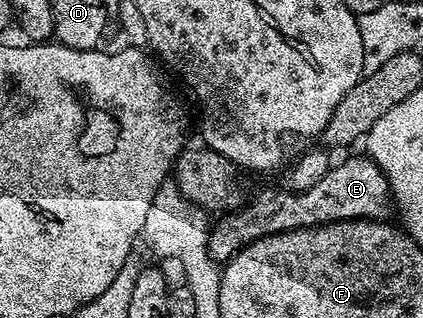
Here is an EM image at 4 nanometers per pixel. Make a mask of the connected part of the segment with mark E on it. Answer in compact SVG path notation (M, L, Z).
M366 154L351 156L340 164L338 161L325 174L325 178L317 182L317 186L309 186L309 190L304 192L280 188L261 189L255 201L251 200L235 211L220 215L211 224L207 246L212 261L232 260L242 248L263 236L292 232L298 228L316 228L338 220L386 221L390 217L387 215L393 212L389 182Z

